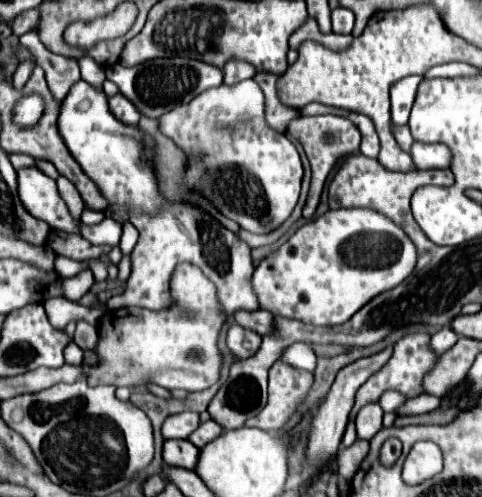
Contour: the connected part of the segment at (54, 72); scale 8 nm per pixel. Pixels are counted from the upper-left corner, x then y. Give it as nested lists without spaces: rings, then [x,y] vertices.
[[[36,31],[24,33],[20,37],[20,45],[24,45],[38,59],[38,65],[42,65],[42,69],[46,73],[48,89],[52,91],[52,95],[54,95],[56,101],[62,101],[66,97],[68,89],[80,79],[78,61],[48,51],[42,45],[42,41],[38,39]]]

